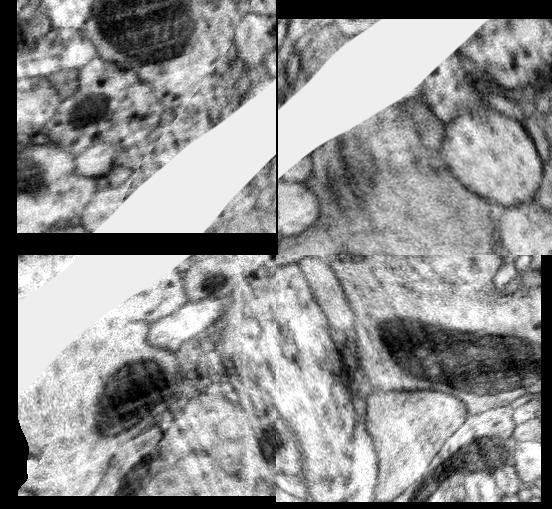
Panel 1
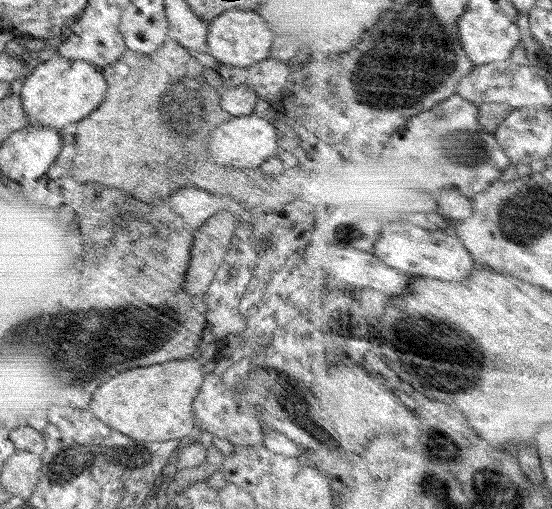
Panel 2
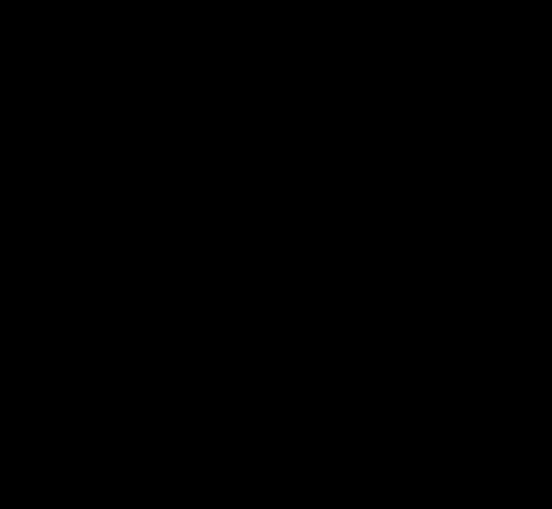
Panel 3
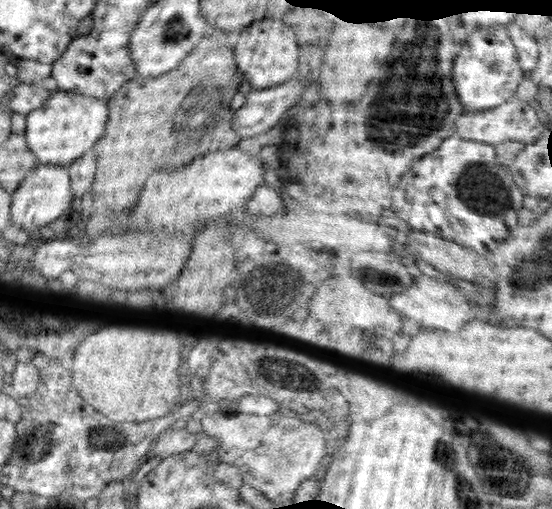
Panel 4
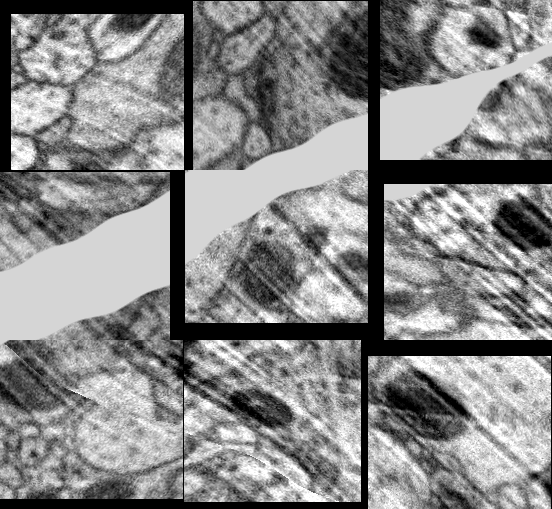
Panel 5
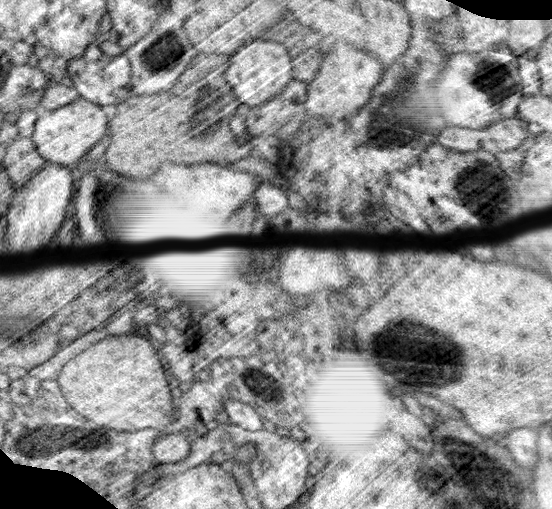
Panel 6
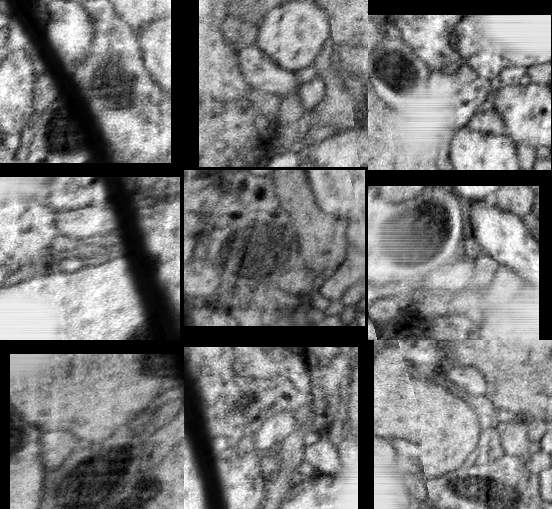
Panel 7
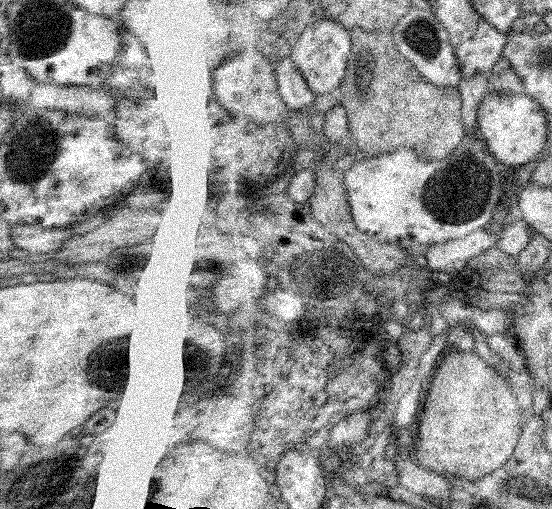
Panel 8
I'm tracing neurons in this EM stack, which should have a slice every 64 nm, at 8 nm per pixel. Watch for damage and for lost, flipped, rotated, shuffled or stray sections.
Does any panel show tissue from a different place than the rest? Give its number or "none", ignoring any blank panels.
none

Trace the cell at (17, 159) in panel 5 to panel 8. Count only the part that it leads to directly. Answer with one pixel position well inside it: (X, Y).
(544, 210)

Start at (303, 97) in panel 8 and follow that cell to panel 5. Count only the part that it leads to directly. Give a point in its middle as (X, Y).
(240, 51)

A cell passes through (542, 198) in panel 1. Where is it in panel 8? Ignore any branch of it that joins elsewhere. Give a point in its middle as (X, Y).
(551, 172)

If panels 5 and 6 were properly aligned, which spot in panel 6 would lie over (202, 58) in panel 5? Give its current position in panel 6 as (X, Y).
(224, 124)

